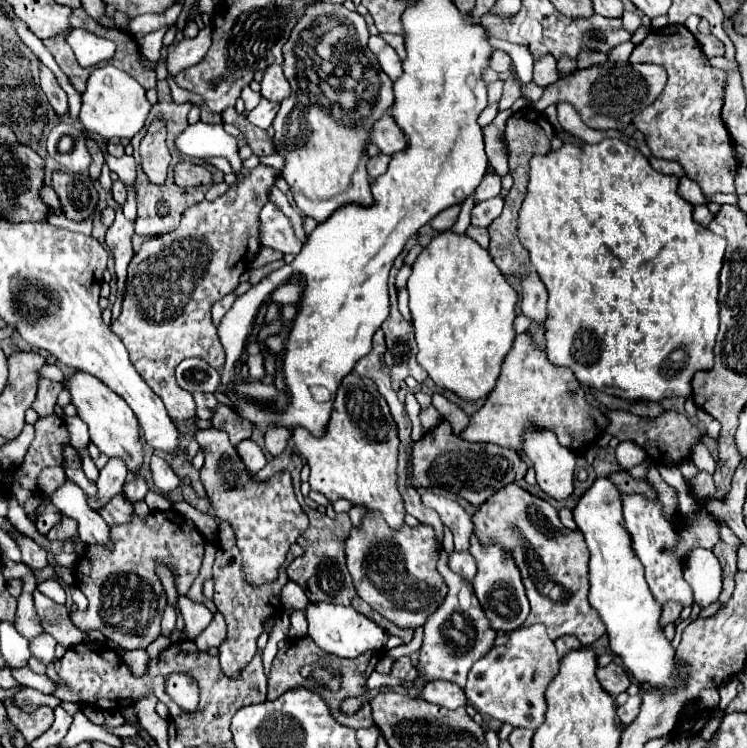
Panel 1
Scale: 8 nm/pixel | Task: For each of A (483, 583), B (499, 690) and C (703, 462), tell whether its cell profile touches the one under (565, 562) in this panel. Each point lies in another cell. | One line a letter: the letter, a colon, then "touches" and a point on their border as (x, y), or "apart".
A: touches (511, 556)
B: touches (545, 628)
C: apart

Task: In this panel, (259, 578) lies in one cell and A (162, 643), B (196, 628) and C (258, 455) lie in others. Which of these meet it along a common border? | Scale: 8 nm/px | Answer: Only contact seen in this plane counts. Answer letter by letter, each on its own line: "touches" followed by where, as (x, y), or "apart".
A: apart
B: apart
C: touches (243, 462)

